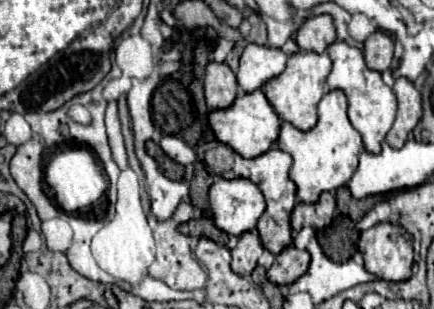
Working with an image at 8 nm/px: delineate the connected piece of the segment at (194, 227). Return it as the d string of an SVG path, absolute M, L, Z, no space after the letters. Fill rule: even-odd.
M210 218L188 220L188 222L180 224L178 230L180 230L182 234L188 234L188 236L206 236L206 238L218 242L218 244L226 244L226 242L228 242L228 234L222 232L222 230L218 230Z

